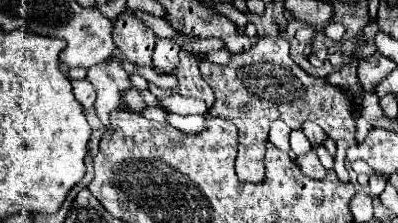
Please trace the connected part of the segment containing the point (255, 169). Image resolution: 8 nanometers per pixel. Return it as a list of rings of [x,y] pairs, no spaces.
[[[261,38],[257,46],[249,52],[233,54],[227,66],[201,62],[199,64],[203,80],[215,92],[215,104],[211,116],[223,116],[239,128],[239,154],[235,162],[235,172],[241,182],[263,182],[265,166],[261,166],[263,146],[269,134],[269,122],[283,118],[291,130],[299,130],[305,120],[319,124],[327,136],[337,142],[333,169],[341,182],[349,182],[345,167],[346,151],[355,142],[355,104],[347,92],[339,86],[329,84],[325,78],[305,74],[289,58],[289,42]]]

